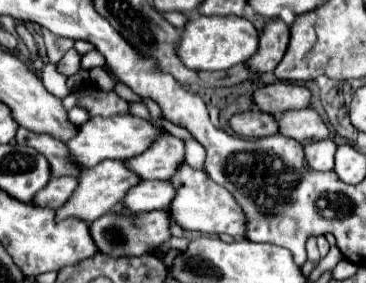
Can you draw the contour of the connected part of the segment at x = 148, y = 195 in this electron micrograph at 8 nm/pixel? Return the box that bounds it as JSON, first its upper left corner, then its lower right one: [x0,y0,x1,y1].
[122,180,176,214]

